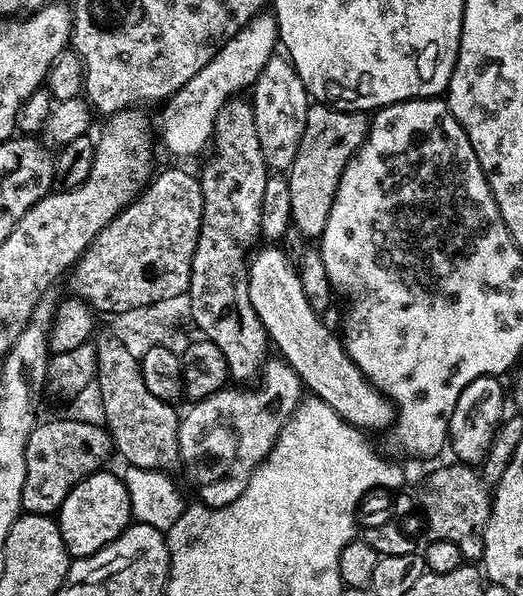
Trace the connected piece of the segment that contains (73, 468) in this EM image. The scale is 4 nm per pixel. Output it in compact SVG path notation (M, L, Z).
M51 419L48 423L40 422L29 433L27 444L25 445L25 485L21 489L21 501L23 502L22 510L29 515L50 515L54 516L59 510L59 506L65 501L65 497L71 492L74 487L85 477L89 477L94 471L100 470L104 466L103 463L107 458L113 455L113 444L111 435L106 426L98 427L95 423L86 423L83 419Z

